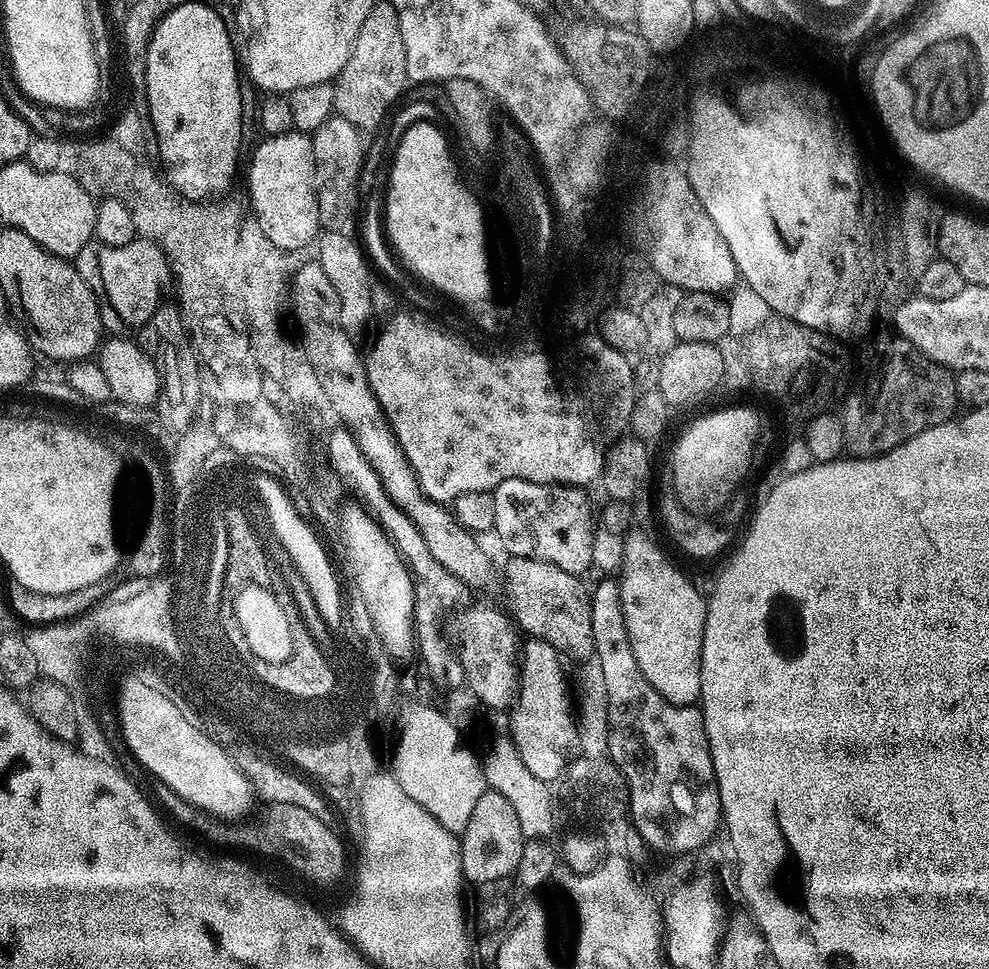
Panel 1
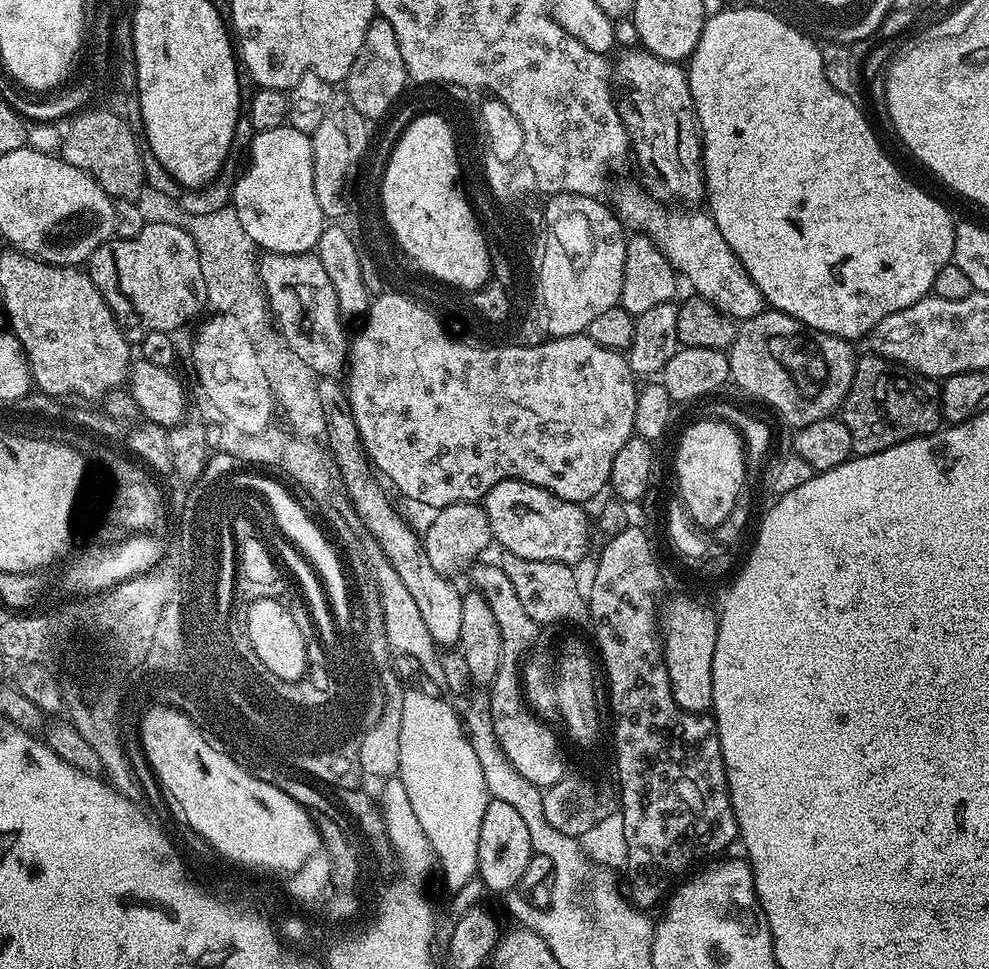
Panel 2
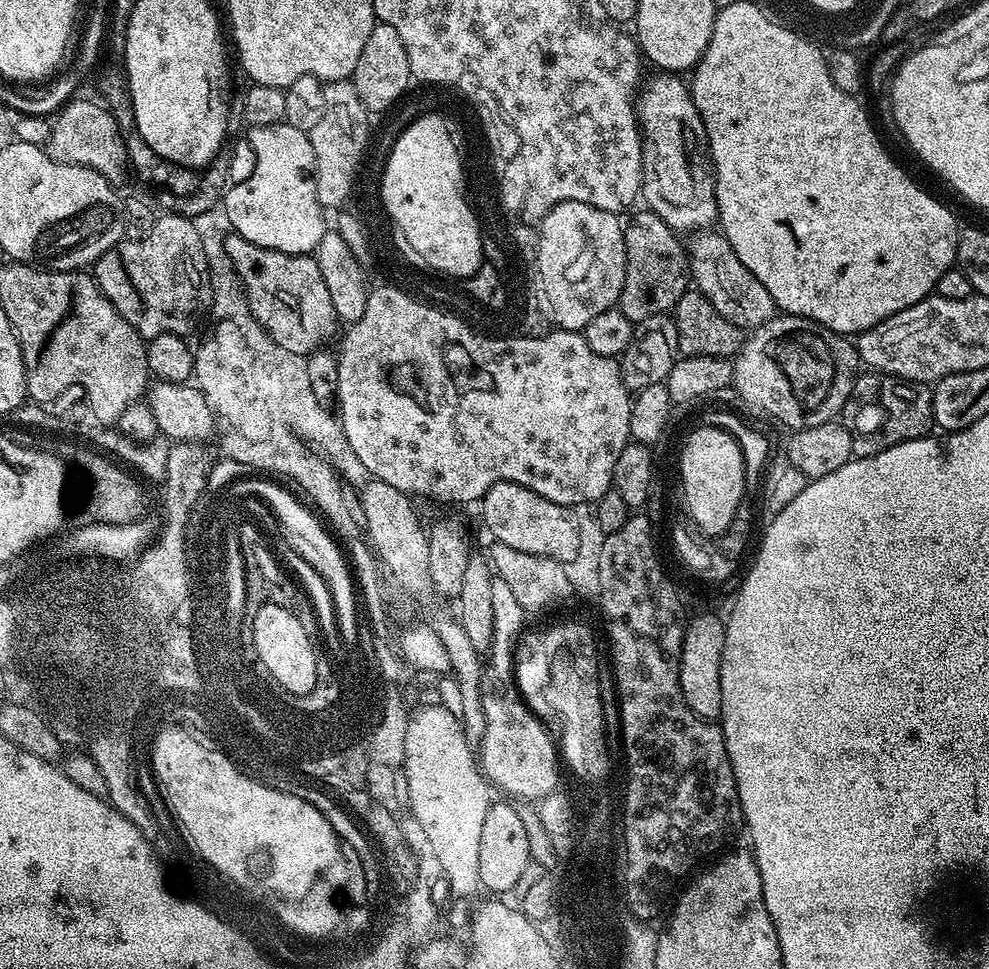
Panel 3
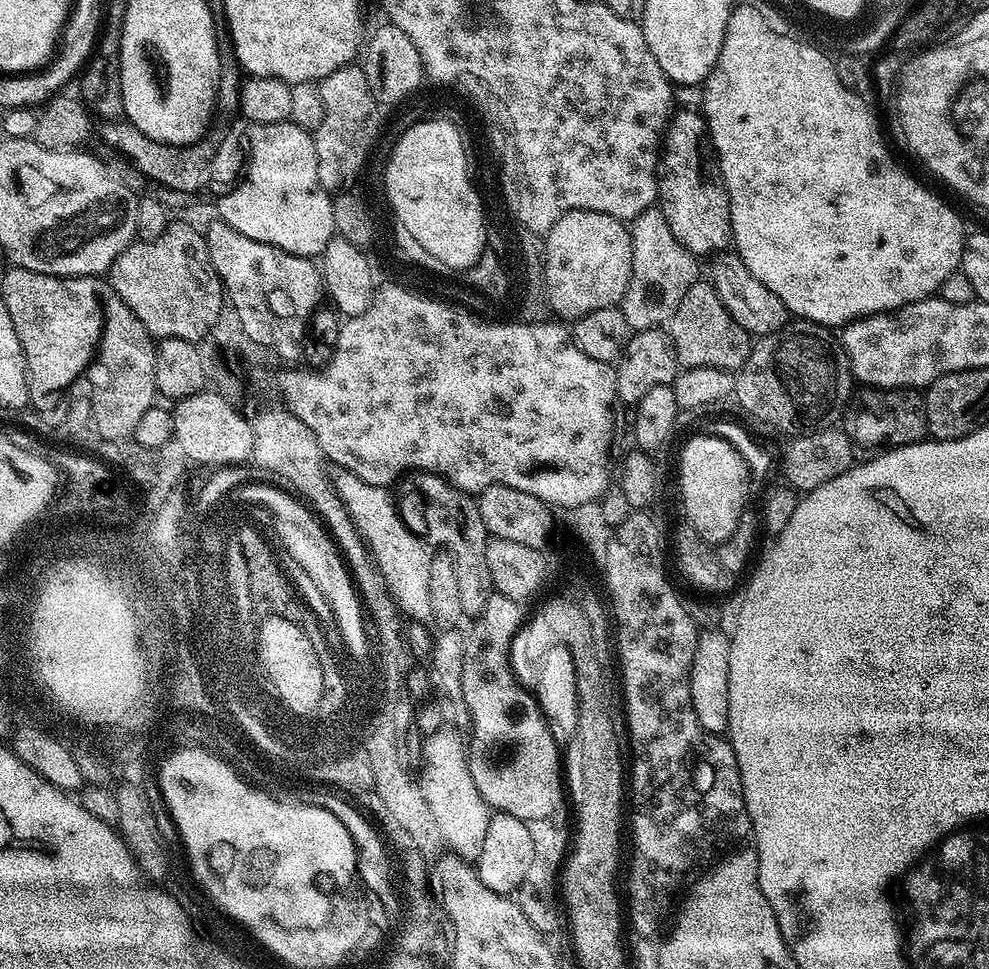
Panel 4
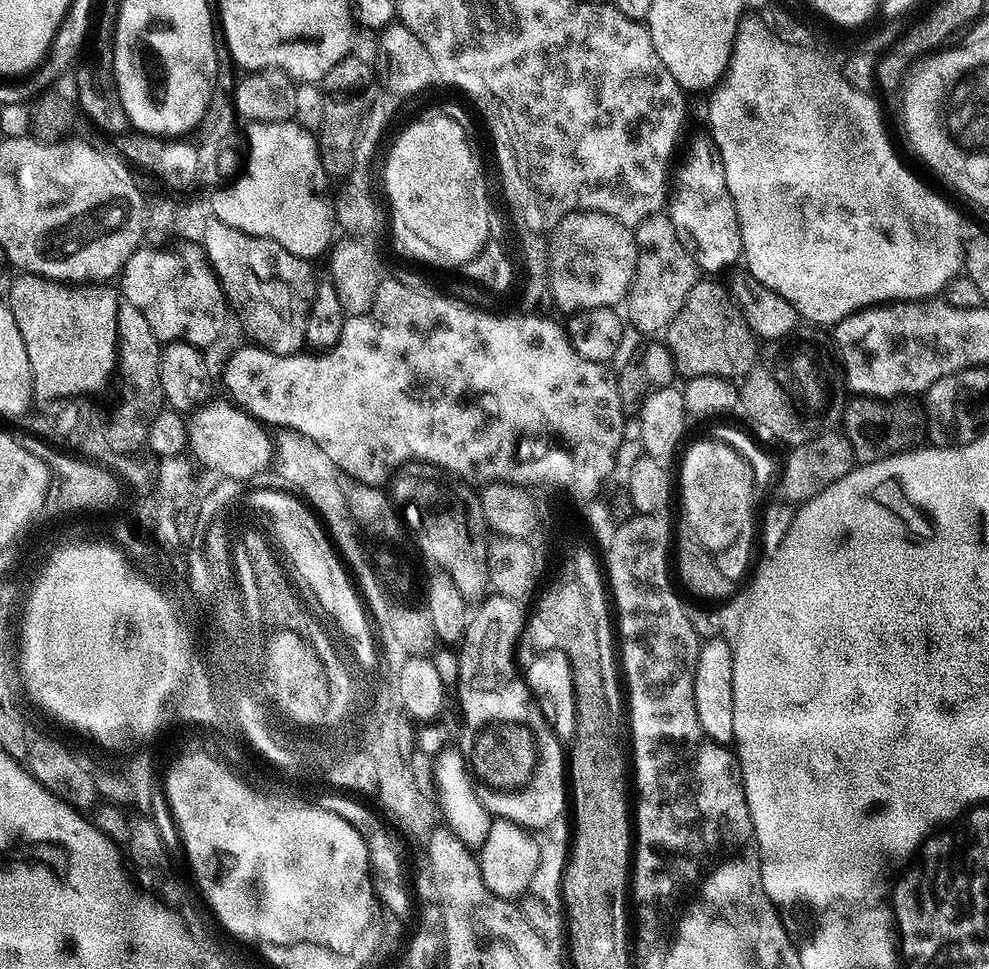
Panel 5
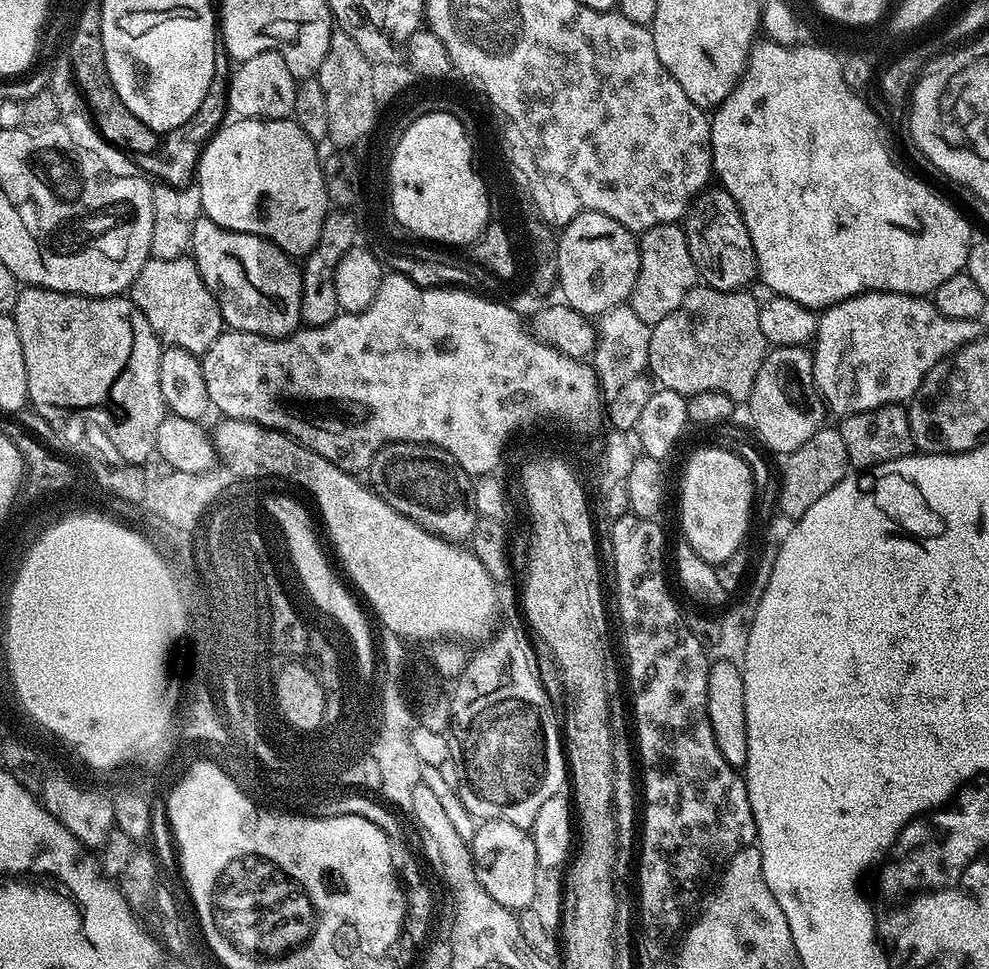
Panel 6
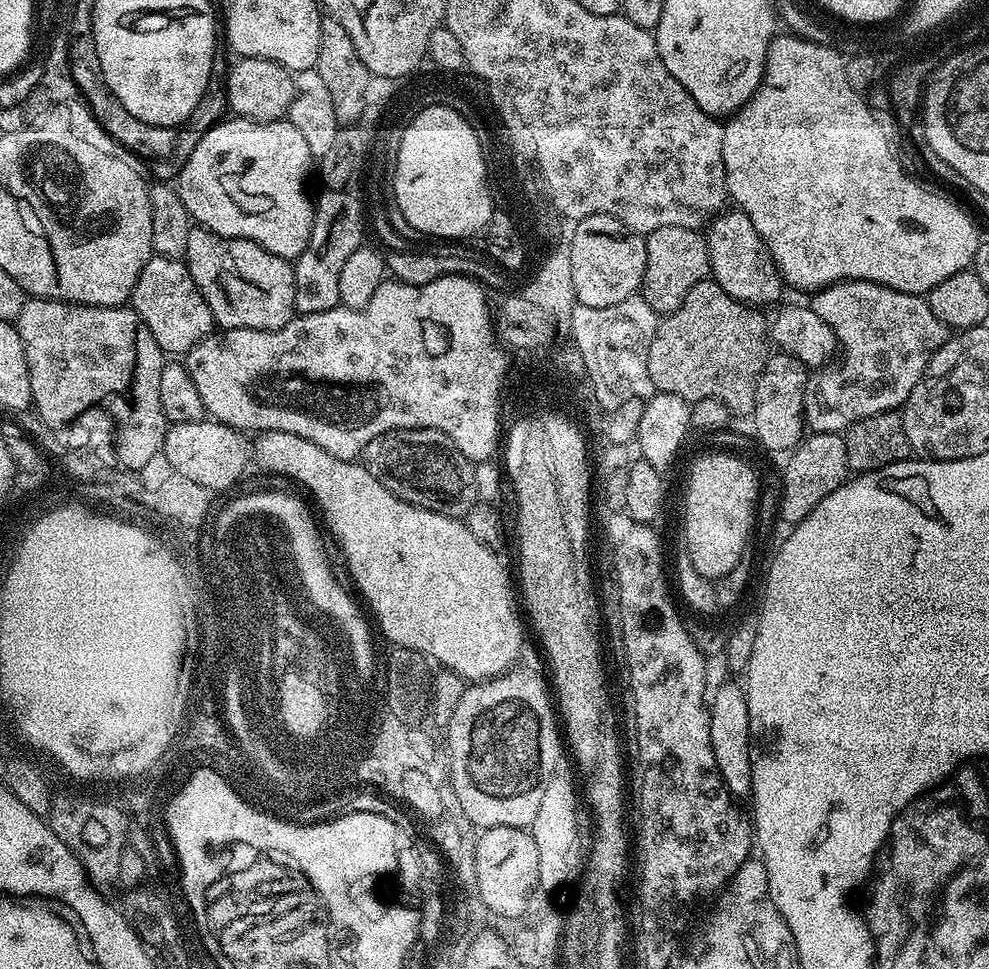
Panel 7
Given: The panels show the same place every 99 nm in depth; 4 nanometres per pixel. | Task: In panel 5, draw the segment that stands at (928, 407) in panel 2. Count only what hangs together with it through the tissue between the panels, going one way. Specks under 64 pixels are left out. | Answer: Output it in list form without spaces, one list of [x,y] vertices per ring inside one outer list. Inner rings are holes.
[[[852,398],[842,408],[842,431],[850,442],[853,457],[869,464],[887,456],[896,456],[917,447],[916,439],[925,435],[924,417],[912,398]]]

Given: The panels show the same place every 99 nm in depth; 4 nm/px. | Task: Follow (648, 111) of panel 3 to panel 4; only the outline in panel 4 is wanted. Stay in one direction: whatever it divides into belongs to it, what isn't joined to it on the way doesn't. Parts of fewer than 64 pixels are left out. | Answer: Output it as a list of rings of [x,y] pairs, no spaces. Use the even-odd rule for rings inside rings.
[[[673,111],[662,133],[662,171],[656,182],[658,207],[666,222],[670,222],[674,238],[678,238],[678,242],[697,258],[723,249],[732,234],[728,190],[723,183],[712,181],[704,165],[704,144],[706,148],[703,115],[699,111]]]

